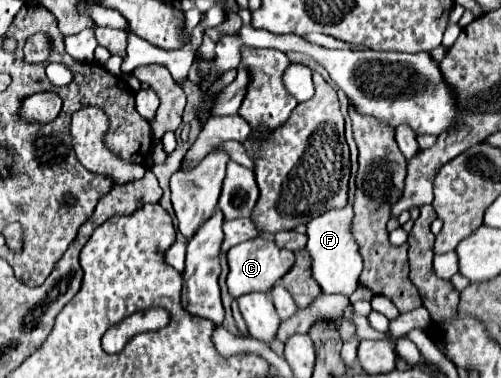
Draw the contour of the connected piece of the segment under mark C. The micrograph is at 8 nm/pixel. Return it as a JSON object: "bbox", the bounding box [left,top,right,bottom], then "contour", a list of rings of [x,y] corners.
{"bbox":[226,236,296,298],"contour":[[[264,236],[240,242],[238,246],[228,250],[226,258],[228,258],[228,268],[230,268],[226,284],[228,284],[228,292],[232,294],[232,298],[238,298],[250,292],[270,292],[270,288],[276,282],[280,282],[280,278],[292,268],[296,260],[290,250],[278,248],[272,238],[264,238]]]}

